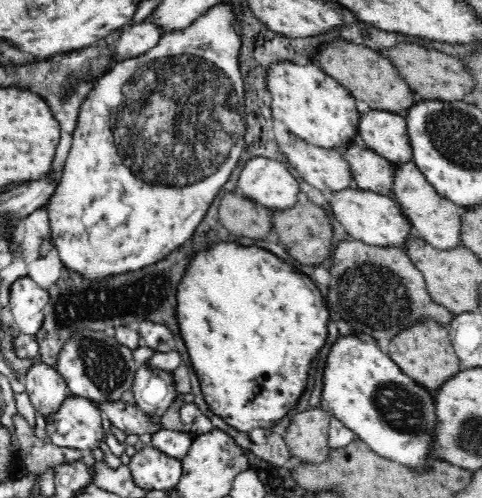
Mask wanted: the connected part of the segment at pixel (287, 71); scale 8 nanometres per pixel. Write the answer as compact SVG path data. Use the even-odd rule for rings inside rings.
M270 62L266 70L266 94L270 95L273 118L280 120L289 132L324 148L338 148L356 137L360 104L335 78L318 66L306 62Z

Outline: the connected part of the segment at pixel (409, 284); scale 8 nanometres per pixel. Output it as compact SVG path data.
M343 239L336 244L336 248L330 253L332 266L330 266L330 285L328 286L327 305L330 314L336 312L340 316L336 322L344 320L346 326L353 326L368 336L374 336L384 346L406 324L412 324L414 320L422 316L433 316L448 324L452 313L446 307L438 306L426 290L423 275L411 264L404 248L400 245L370 245L358 240Z

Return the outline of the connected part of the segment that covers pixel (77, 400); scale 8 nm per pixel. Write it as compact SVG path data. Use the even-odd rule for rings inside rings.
M69 396L61 411L56 413L48 422L46 432L50 442L56 446L71 448L78 452L94 450L101 446L105 440L106 430L104 430L104 416L102 409L96 406L92 401L85 398Z

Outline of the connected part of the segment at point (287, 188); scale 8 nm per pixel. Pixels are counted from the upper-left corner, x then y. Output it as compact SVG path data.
M254 156L246 160L238 174L237 188L242 195L264 207L286 209L297 200L299 186L282 161Z

